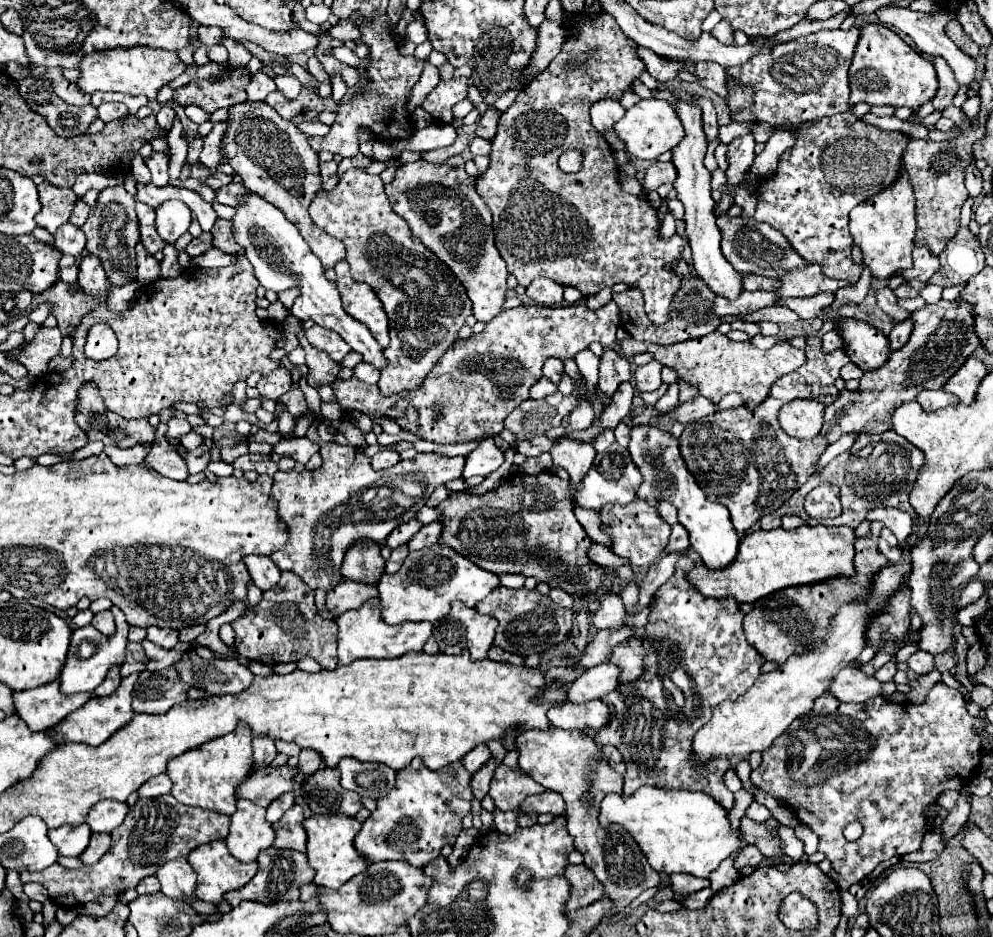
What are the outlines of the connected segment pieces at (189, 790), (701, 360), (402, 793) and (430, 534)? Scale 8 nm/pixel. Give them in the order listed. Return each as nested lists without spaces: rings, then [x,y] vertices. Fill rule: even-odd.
[[[237,725],[233,733],[217,737],[217,741],[207,741],[197,749],[189,749],[189,753],[183,753],[181,757],[169,759],[167,775],[173,781],[171,795],[189,807],[201,807],[233,815],[237,809],[237,785],[241,785],[241,781],[245,781],[245,777],[253,773],[251,737],[253,735],[249,733],[249,729],[245,729],[245,725]]]
[[[713,331],[701,339],[689,339],[675,345],[653,345],[637,341],[633,337],[625,337],[617,341],[617,347],[619,353],[627,359],[631,359],[637,353],[651,353],[653,359],[657,359],[661,365],[673,367],[679,379],[697,387],[699,393],[713,403],[719,403],[721,397],[725,397],[727,393],[739,393],[745,399],[747,409],[755,409],[757,405],[761,405],[761,401],[765,401],[765,397],[769,395],[771,385],[779,377],[791,373],[793,369],[805,363],[805,351],[795,349],[787,341],[781,341],[775,347],[761,351],[749,341],[735,343],[719,331]]]
[[[415,757],[405,769],[397,771],[395,789],[389,795],[377,799],[377,809],[367,817],[359,835],[355,837],[355,845],[359,853],[369,857],[371,861],[407,861],[413,867],[425,867],[429,861],[439,857],[443,845],[453,845],[457,835],[461,833],[461,819],[471,811],[471,773],[465,771],[461,761],[447,765],[439,771],[429,771],[419,757]]]
[[[433,521],[429,525],[423,525],[419,529],[419,533],[407,543],[409,551],[417,551],[417,549],[423,549],[423,547],[437,543],[441,539],[441,533],[443,533],[443,521]]]

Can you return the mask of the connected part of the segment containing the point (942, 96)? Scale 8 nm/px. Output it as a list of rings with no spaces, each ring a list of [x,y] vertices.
[[[933,57],[933,65],[935,65],[937,77],[939,77],[939,89],[937,89],[937,95],[933,97],[933,105],[939,111],[943,111],[947,105],[951,105],[955,93],[959,91],[959,85],[953,79],[953,71],[945,65],[945,61],[941,57]]]

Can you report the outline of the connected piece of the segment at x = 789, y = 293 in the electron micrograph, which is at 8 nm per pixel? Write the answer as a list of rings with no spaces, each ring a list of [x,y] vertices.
[[[807,265],[805,269],[793,269],[793,273],[785,273],[779,279],[777,295],[783,297],[809,297],[823,291],[837,291],[839,287],[847,287],[847,281],[835,281],[821,273],[821,265]]]

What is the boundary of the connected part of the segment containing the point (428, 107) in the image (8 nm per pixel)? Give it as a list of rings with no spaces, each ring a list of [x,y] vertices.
[[[465,77],[451,79],[451,81],[439,81],[439,85],[425,97],[423,109],[439,123],[451,123],[453,121],[453,105],[467,97],[469,81]]]

